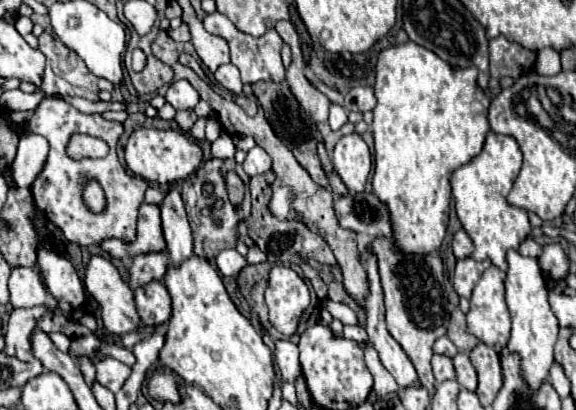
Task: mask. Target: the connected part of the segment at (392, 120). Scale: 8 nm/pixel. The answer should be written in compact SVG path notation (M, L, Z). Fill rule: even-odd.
M410 40L380 50L378 54L374 82L374 94L378 98L378 104L372 110L374 122L370 126L376 144L372 186L374 194L390 208L396 250L430 254L438 250L444 240L450 212L450 176L456 168L480 154L484 138L490 132L488 106L492 98L484 90L480 94L476 78L476 66L468 66L468 70L456 70L434 52Z

